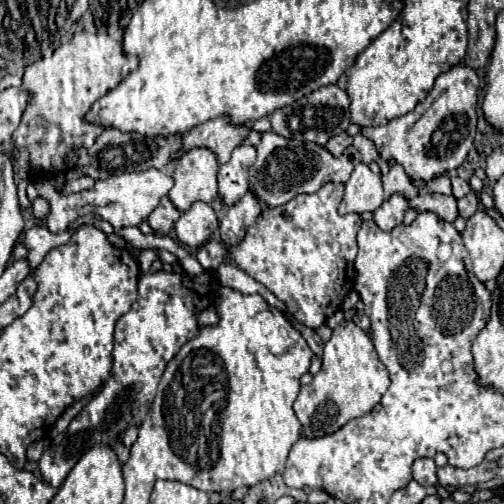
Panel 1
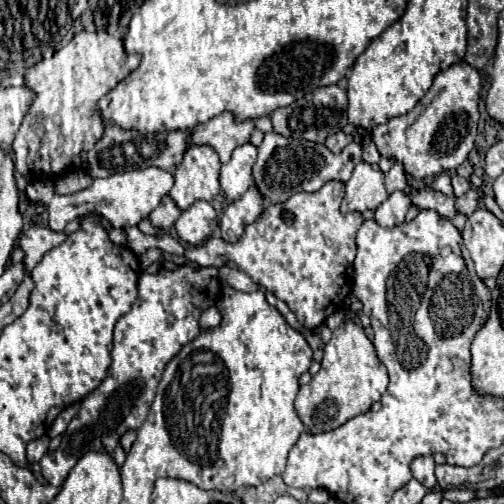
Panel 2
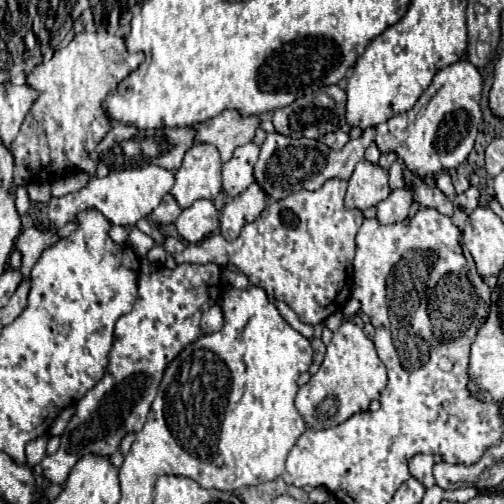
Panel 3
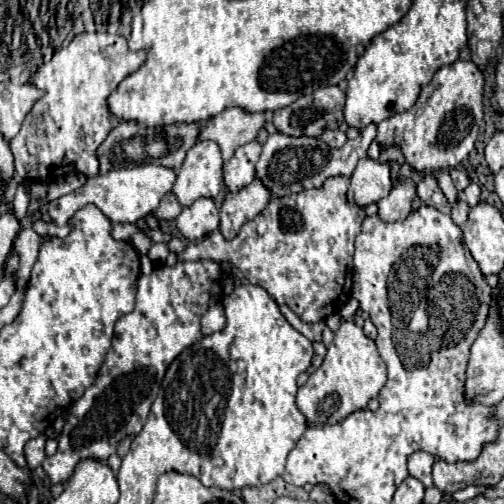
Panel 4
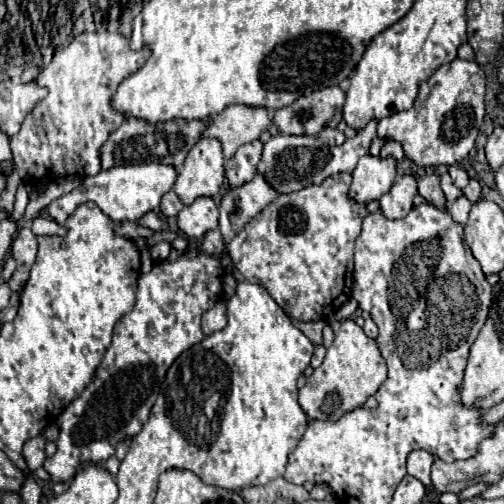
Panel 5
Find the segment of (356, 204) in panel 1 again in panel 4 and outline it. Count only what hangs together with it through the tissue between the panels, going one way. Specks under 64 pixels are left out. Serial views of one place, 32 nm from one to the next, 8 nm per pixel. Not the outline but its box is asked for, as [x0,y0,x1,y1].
[348,158,392,208]

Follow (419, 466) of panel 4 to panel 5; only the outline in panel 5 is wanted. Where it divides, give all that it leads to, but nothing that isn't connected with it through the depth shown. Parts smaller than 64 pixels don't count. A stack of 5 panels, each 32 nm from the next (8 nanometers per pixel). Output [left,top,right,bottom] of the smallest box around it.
[408,450,434,486]

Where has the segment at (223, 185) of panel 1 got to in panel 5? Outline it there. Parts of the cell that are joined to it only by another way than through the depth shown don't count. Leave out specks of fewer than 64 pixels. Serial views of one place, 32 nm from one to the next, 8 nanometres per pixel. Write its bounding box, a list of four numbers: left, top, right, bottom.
[224,140,262,188]

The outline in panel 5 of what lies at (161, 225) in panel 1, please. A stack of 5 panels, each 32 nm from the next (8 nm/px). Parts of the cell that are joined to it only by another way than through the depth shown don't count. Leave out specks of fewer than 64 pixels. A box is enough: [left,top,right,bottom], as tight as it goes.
[160,190,182,218]

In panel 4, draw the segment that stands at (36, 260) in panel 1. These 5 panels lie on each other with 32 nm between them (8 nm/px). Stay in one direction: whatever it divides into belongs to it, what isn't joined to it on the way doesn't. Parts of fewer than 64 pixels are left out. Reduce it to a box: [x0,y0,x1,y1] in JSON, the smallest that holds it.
[14,228,50,288]

